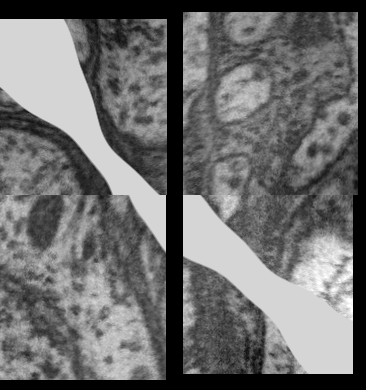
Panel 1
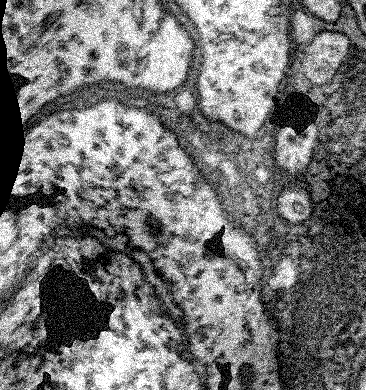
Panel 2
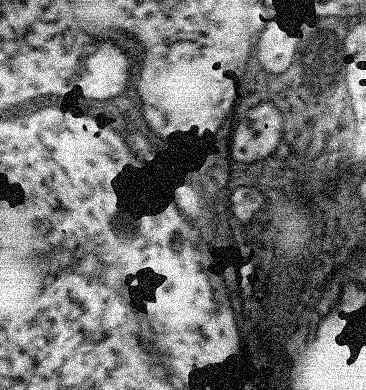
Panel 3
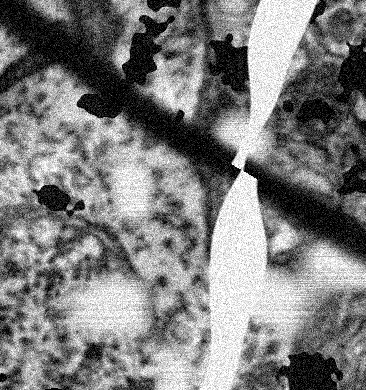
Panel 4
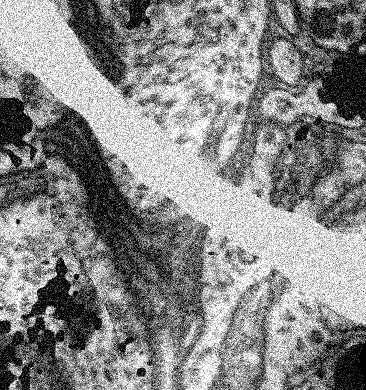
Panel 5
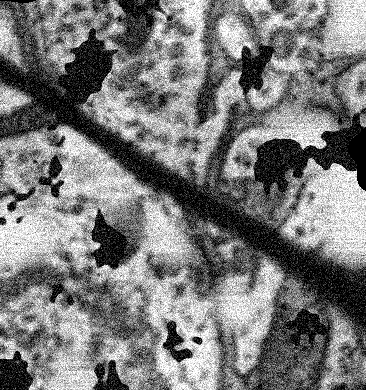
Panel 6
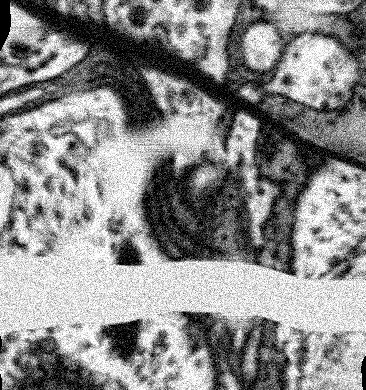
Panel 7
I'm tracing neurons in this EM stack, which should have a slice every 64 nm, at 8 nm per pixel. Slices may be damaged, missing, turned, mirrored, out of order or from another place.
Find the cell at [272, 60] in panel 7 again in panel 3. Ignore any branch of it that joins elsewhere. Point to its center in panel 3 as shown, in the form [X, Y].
[279, 43]

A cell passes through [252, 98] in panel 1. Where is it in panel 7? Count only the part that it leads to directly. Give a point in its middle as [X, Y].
[316, 72]

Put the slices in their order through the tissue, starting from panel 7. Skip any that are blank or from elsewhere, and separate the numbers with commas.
7, 5, 6, 1, 3, 2, 4

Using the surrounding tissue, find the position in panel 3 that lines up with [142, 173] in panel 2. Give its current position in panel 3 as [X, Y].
[104, 166]

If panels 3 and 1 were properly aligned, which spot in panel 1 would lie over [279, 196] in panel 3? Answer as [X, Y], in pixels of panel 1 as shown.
[268, 161]

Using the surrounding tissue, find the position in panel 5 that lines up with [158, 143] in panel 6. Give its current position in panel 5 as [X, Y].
[225, 70]

